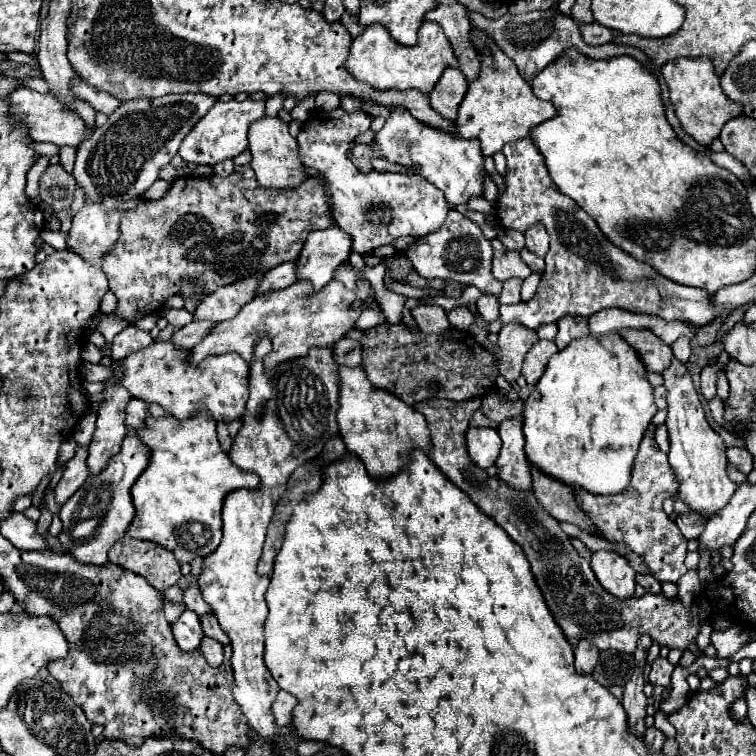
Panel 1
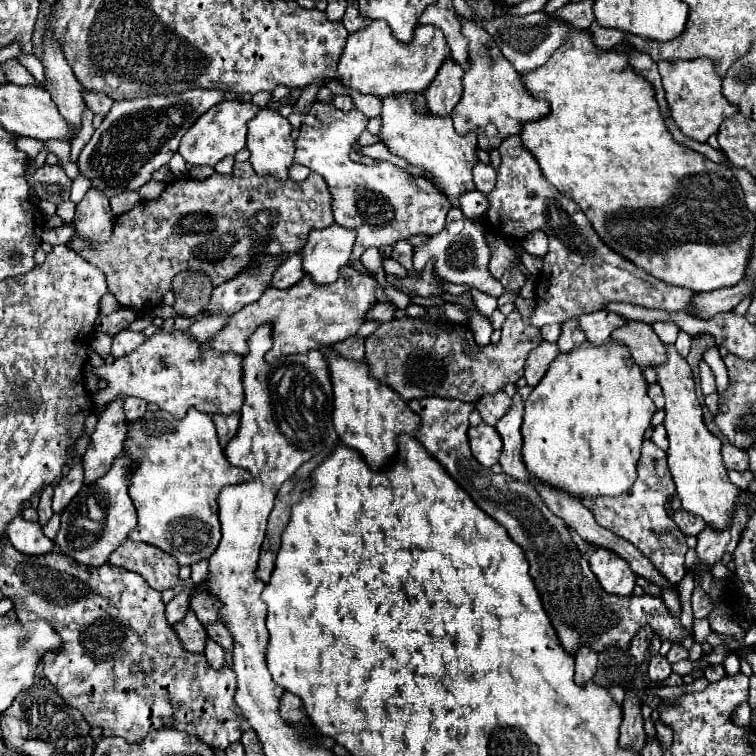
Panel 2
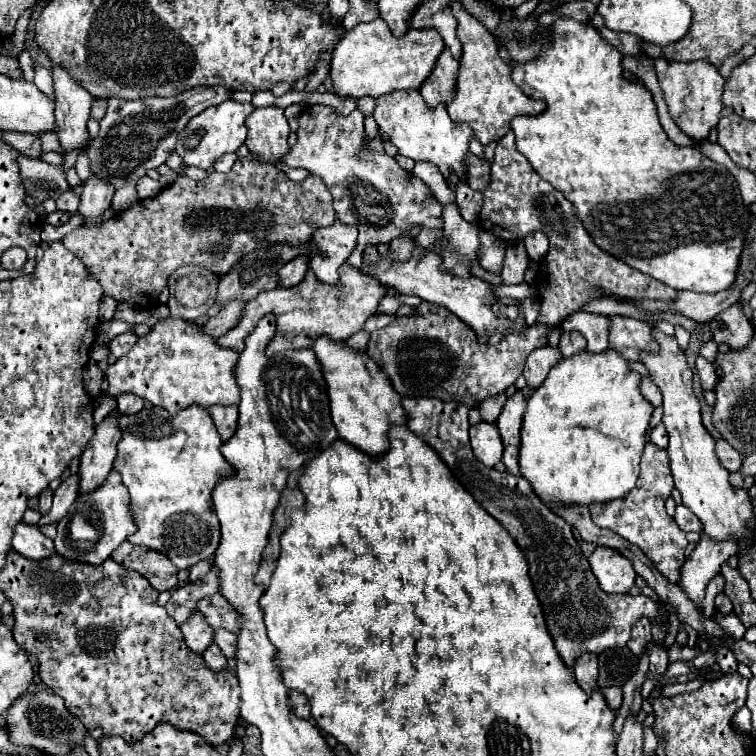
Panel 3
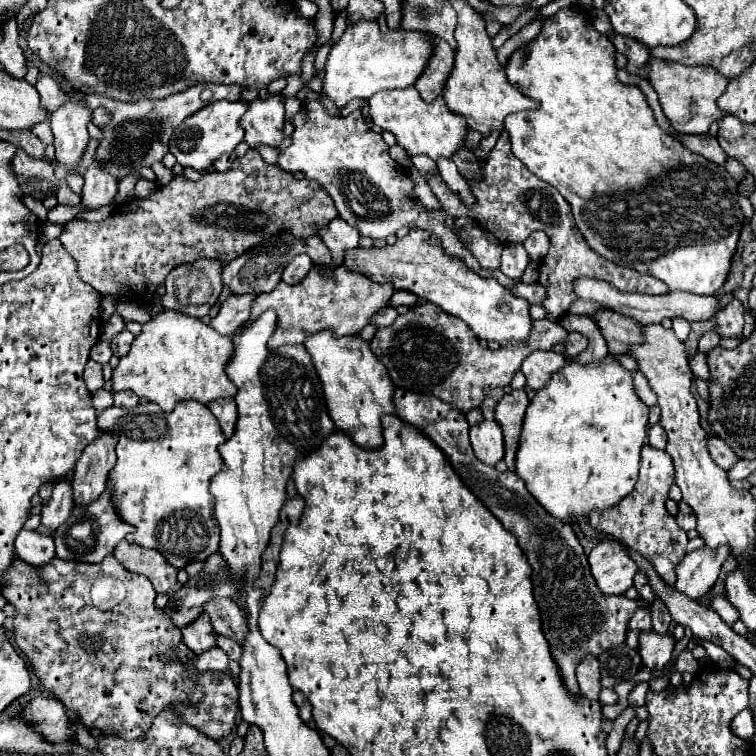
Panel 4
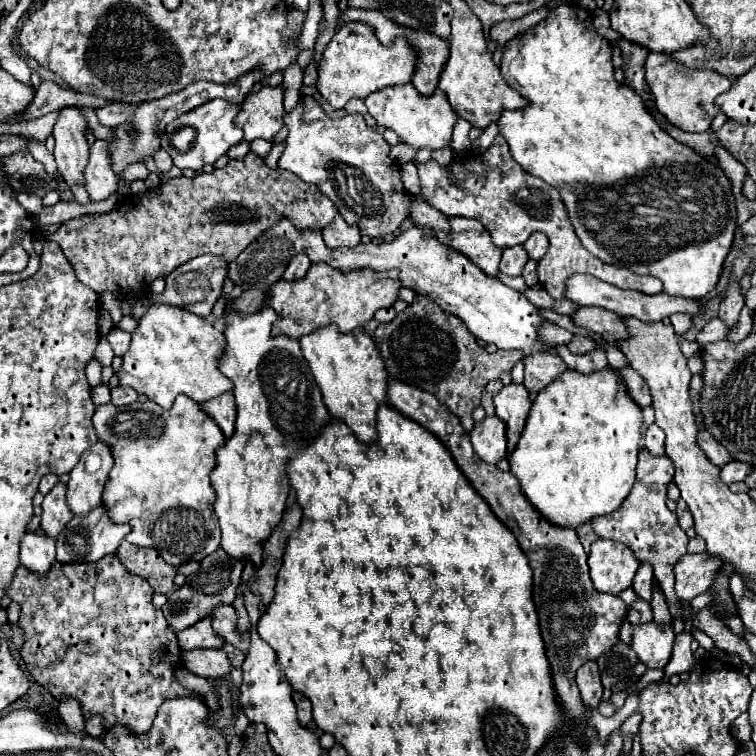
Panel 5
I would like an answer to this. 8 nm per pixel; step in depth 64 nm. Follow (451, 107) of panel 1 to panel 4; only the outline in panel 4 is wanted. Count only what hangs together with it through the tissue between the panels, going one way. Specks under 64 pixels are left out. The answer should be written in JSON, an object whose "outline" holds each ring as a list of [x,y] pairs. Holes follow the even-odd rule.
{"outline":[[[440,38],[434,40],[434,54],[424,70],[424,76],[420,76],[420,82],[416,82],[416,90],[426,102],[436,100],[444,92],[444,84],[452,72],[454,64],[454,50]]]}

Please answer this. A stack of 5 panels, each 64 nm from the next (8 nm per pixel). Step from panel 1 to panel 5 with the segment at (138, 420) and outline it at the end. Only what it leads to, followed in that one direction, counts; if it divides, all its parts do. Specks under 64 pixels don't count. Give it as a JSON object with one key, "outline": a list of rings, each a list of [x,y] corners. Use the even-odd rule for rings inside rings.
{"outline":[[[112,388],[112,404],[114,406],[130,406],[132,402],[136,402],[136,390],[132,388]]]}

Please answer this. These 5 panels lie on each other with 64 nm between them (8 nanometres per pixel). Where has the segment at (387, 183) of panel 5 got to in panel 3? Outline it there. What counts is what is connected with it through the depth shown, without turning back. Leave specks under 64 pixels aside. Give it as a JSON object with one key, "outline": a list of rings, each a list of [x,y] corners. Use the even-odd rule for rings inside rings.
{"outline":[[[314,104],[314,106],[306,106],[306,110],[298,118],[298,122],[300,122],[298,142],[292,146],[292,152],[284,158],[284,162],[288,166],[302,166],[310,174],[320,176],[334,196],[336,220],[342,224],[354,224],[360,228],[356,248],[348,258],[350,266],[360,268],[362,252],[368,244],[372,244],[372,246],[390,244],[394,238],[404,236],[412,228],[442,230],[442,204],[436,200],[436,196],[430,192],[430,188],[420,178],[402,170],[398,166],[398,162],[384,152],[384,146],[382,146],[382,158],[364,158],[366,152],[380,152],[380,138],[374,138],[370,142],[364,140],[366,138],[364,114],[360,110],[350,112],[350,116],[340,116],[330,106]]]}

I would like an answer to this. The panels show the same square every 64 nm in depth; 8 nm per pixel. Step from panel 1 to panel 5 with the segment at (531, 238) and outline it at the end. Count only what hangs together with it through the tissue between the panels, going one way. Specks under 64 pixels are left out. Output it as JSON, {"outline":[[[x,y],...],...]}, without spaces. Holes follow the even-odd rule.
{"outline":[[[542,232],[532,234],[532,236],[524,242],[524,248],[526,248],[526,252],[528,252],[528,256],[530,256],[532,260],[540,260],[540,258],[546,254],[546,250],[548,250],[548,238],[546,238],[546,234],[542,234]]]}

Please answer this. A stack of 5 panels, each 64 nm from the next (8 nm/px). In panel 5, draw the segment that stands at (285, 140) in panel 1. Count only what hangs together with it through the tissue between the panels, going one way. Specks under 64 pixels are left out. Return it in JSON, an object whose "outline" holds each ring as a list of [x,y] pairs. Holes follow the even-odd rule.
{"outline":[[[262,86],[262,90],[258,94],[252,94],[244,100],[244,104],[240,106],[240,114],[236,116],[236,126],[240,126],[244,130],[244,140],[252,142],[256,138],[262,140],[272,140],[278,130],[284,126],[282,116],[284,116],[284,106],[282,106],[282,98],[284,98],[284,88],[282,86]]]}

